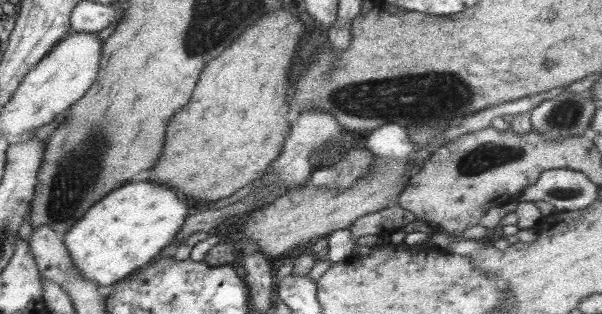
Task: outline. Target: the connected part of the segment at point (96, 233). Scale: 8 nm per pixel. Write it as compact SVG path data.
M148 182L126 184L122 188L112 190L102 200L98 200L82 218L79 218L66 233L62 234L61 238L72 258L72 266L84 278L84 281L90 280L98 284L100 288L109 288L114 282L122 280L133 271L150 263L154 256L174 241L176 233L182 229L182 223L187 217L187 209L184 198L180 200L176 192L164 186L154 186Z

